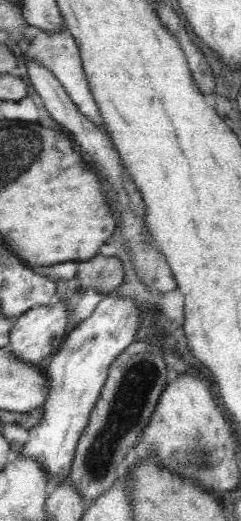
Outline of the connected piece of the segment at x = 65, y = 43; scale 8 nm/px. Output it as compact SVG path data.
M65 27L53 33L35 32L34 37L29 40L27 49L24 49L22 57L23 59L29 58L37 62L41 67L47 69L47 71L50 71L61 84L65 93L67 93L67 97L69 97L73 105L77 107L79 113L81 113L85 119L89 119L93 125L101 125L97 104L95 100L93 100L91 92L89 92L89 86L87 86L77 44Z

